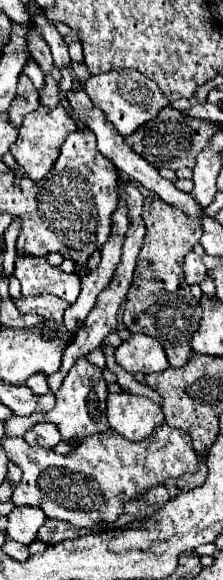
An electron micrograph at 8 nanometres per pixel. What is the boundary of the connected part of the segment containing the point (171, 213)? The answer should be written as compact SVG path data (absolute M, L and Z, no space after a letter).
M155 195L145 197L143 219L147 233L139 253L139 263L135 265L133 283L127 291L123 323L133 333L155 337L163 345L167 359L173 361L175 367L181 367L193 353L191 337L199 329L201 321L199 301L191 295L183 277L183 257L195 243L199 243L201 225Z

